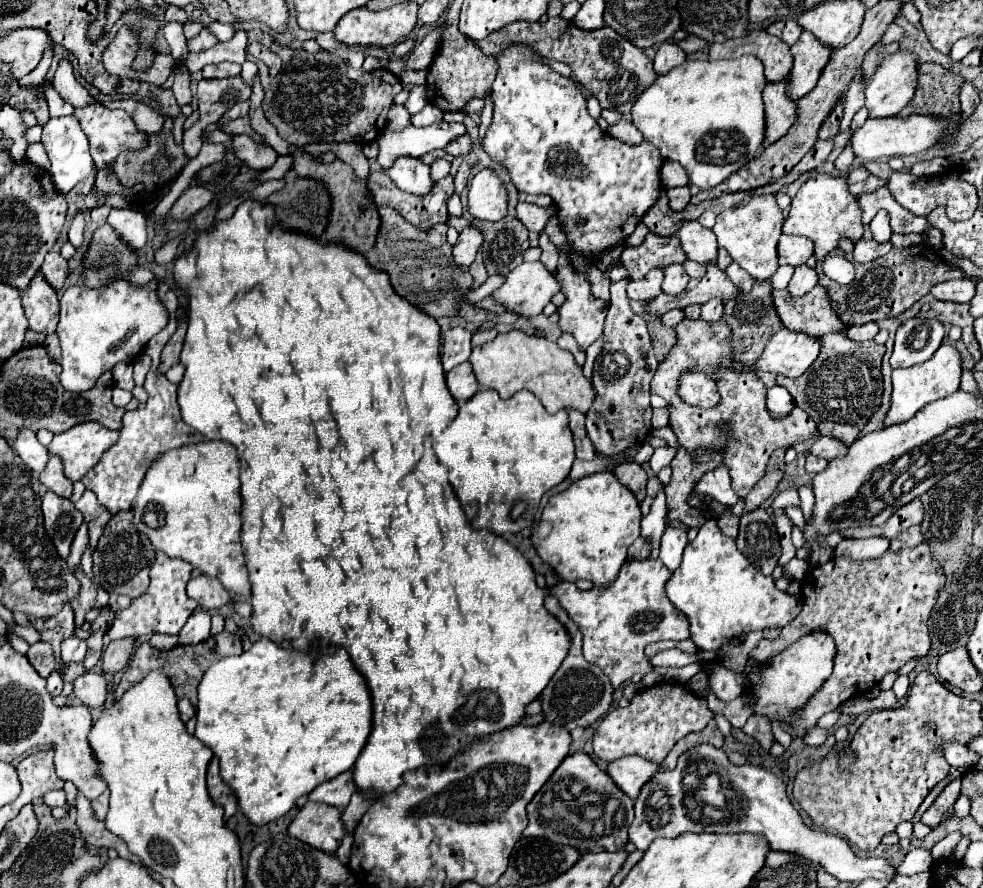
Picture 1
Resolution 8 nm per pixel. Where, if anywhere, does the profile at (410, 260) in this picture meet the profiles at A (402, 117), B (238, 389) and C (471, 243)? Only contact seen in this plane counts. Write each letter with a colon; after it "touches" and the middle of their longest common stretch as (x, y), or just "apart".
A: apart
B: touches (396, 290)
C: touches (455, 261)

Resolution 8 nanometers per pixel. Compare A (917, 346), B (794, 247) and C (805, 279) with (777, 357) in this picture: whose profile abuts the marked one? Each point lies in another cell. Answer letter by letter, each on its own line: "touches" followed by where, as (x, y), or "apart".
A: apart
B: apart
C: apart

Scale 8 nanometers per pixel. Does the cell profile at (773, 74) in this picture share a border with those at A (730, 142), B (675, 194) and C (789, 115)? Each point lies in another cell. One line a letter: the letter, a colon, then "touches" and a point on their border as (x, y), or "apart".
A: touches (743, 55)
B: apart
C: touches (779, 79)

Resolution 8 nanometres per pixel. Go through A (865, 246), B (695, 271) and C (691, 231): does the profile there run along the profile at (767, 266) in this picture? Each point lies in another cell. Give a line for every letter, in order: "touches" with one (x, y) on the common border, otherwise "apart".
A: apart
B: apart
C: touches (715, 238)

